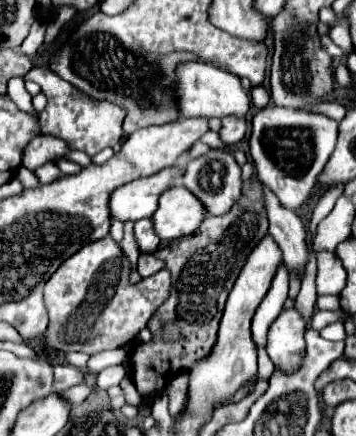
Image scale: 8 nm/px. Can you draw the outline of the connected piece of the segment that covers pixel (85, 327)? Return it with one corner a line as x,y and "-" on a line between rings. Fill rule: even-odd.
111,236
91,242
79,250
79,254
67,258
45,286
45,304
51,320
45,342
59,352
75,350
97,354
135,340
135,336
147,328
159,306
169,298
171,272
163,268
149,278
141,278
139,284
131,284
129,274
131,262

